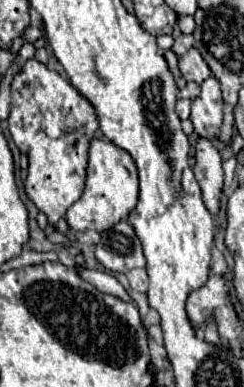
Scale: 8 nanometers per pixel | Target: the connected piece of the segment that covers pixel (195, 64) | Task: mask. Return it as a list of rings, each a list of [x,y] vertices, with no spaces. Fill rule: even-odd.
[[[189,49],[183,57],[179,57],[179,69],[187,81],[195,83],[203,83],[205,79],[211,77],[211,69],[207,67],[197,49]]]

